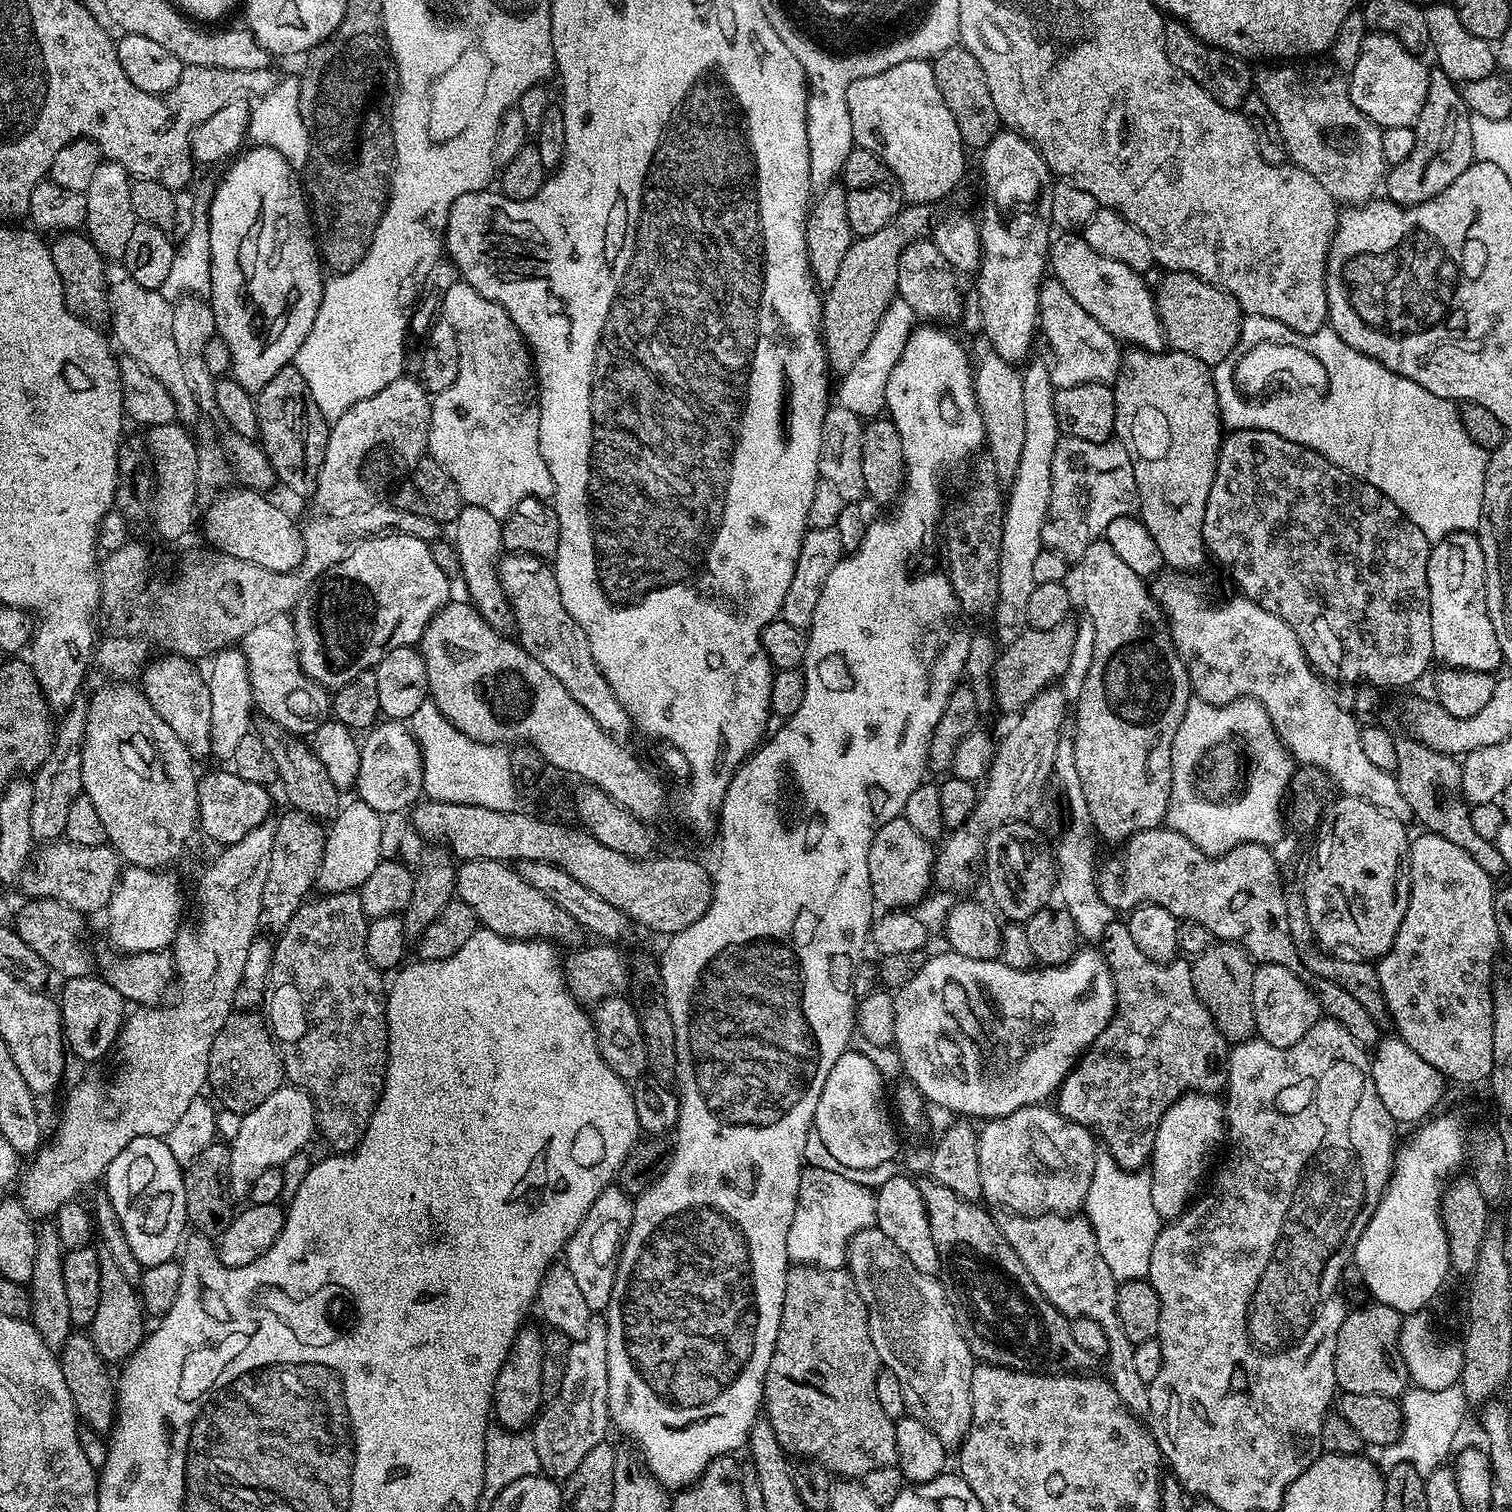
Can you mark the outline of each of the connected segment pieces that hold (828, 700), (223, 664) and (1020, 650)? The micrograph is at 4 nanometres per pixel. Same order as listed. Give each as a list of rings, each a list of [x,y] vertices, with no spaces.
[[[913,327],[902,350],[902,358],[898,358],[898,366],[890,370],[884,406],[898,430],[898,438],[902,438],[904,487],[891,509],[892,516],[877,515],[870,530],[866,530],[866,538],[862,538],[862,546],[845,555],[838,566],[830,570],[830,578],[824,583],[818,606],[814,610],[812,625],[806,630],[808,645],[802,665],[802,702],[791,709],[792,717],[776,733],[773,731],[741,764],[734,778],[730,778],[730,786],[724,795],[718,817],[720,853],[716,856],[716,870],[714,868],[711,873],[712,900],[696,922],[667,941],[669,944],[664,948],[664,957],[661,955],[658,960],[660,982],[664,985],[664,1005],[670,1010],[670,1022],[674,1022],[676,1039],[675,1083],[680,1084],[680,1117],[674,1129],[676,1149],[673,1152],[671,1149],[666,1167],[649,1188],[635,1197],[632,1206],[632,1221],[615,1261],[616,1277],[606,1309],[606,1366],[608,1419],[611,1427],[629,1436],[640,1447],[638,1456],[643,1467],[669,1490],[691,1488],[703,1476],[714,1457],[739,1453],[739,1448],[741,1451],[747,1445],[752,1425],[761,1415],[764,1379],[774,1354],[782,1318],[782,1302],[786,1294],[786,1278],[790,1267],[786,1234],[790,1230],[790,1222],[794,1222],[804,1147],[810,1143],[818,1098],[822,1094],[822,1086],[826,1086],[826,1074],[830,1074],[841,1054],[849,1051],[848,1039],[854,1036],[858,1003],[854,995],[854,973],[858,967],[856,959],[864,947],[869,947],[874,919],[868,851],[876,837],[876,829],[897,819],[903,813],[910,790],[918,790],[918,786],[925,783],[928,739],[932,736],[938,718],[942,718],[942,710],[946,708],[953,687],[959,681],[956,679],[965,675],[970,632],[964,629],[966,620],[960,611],[960,603],[956,601],[952,583],[943,571],[924,572],[913,580],[908,577],[908,559],[912,552],[923,546],[932,527],[941,523],[946,508],[944,492],[940,489],[940,472],[958,467],[967,456],[974,455],[979,448],[981,451],[986,444],[984,419],[972,388],[973,365],[968,365],[968,356],[963,346],[944,328],[947,327]]]
[[[239,647],[222,648],[211,657],[211,660],[212,669],[207,669],[206,672],[208,689],[210,690],[211,755],[228,762],[232,759],[234,749],[238,747],[238,741],[250,735],[251,728],[248,727],[252,724],[252,712],[254,716],[250,674],[246,666],[246,658]]]
[[[1065,620],[1048,630],[1025,628],[1018,638],[1005,645],[997,655],[993,668],[993,699],[999,706],[1017,713],[1044,687],[1061,679],[1067,672],[1073,654],[1077,625]]]

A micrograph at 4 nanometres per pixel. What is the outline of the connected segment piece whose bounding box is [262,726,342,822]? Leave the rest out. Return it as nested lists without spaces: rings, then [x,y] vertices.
[[[268,726],[268,729],[263,729],[262,735],[266,750],[270,750],[270,758],[274,758],[279,783],[284,783],[288,791],[288,800],[292,803],[289,805],[295,811],[304,812],[321,822],[335,816],[342,807],[342,792],[334,786],[313,749],[303,739],[285,732],[283,728]]]

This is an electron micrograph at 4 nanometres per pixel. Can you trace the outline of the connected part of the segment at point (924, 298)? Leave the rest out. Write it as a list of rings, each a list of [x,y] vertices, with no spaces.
[[[931,238],[915,240],[902,250],[898,258],[898,286],[896,295],[910,306],[916,317],[924,322],[948,322],[960,316],[960,288],[956,285],[957,273],[942,258],[942,250]]]

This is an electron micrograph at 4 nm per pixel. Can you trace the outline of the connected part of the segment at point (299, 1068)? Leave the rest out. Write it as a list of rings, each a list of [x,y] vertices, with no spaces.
[[[333,892],[317,897],[300,905],[286,934],[279,937],[280,944],[278,940],[275,945],[262,1008],[279,1047],[287,1083],[301,1088],[312,1099],[323,1143],[333,1153],[343,1154],[360,1145],[384,1090],[384,1072],[388,1068],[386,980],[384,984],[381,969],[374,967],[366,954],[369,919],[362,910],[359,895]]]

